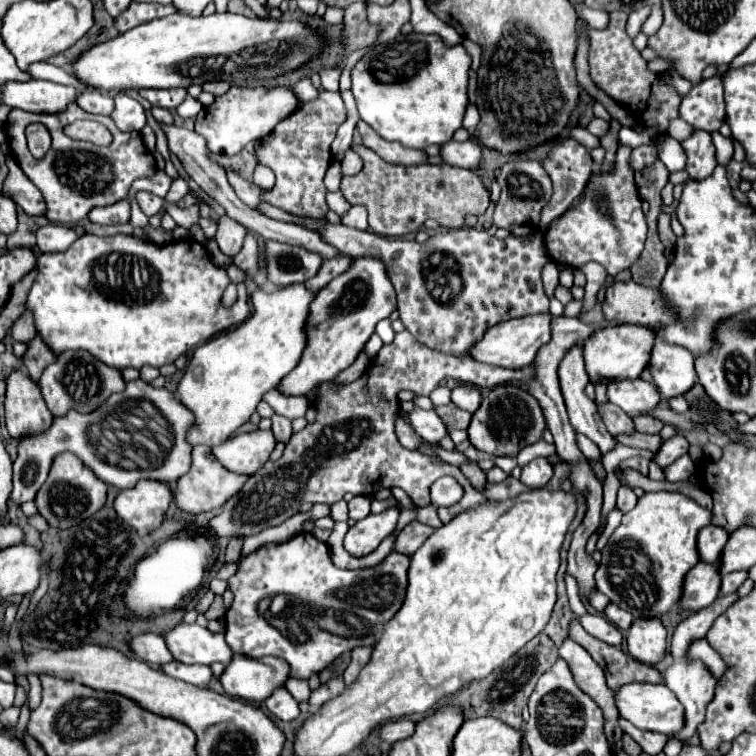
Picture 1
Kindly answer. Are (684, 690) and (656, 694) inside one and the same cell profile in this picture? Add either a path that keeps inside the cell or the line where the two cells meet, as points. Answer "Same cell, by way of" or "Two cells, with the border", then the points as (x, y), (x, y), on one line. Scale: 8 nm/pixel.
Two cells, with the border (665, 684), (671, 692), (674, 692), (674, 695), (685, 709), (685, 727), (675, 737)

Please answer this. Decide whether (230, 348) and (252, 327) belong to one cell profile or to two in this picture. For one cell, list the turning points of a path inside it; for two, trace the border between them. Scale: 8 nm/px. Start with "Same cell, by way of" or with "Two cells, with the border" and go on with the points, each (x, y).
Same cell, by way of (239, 336)

